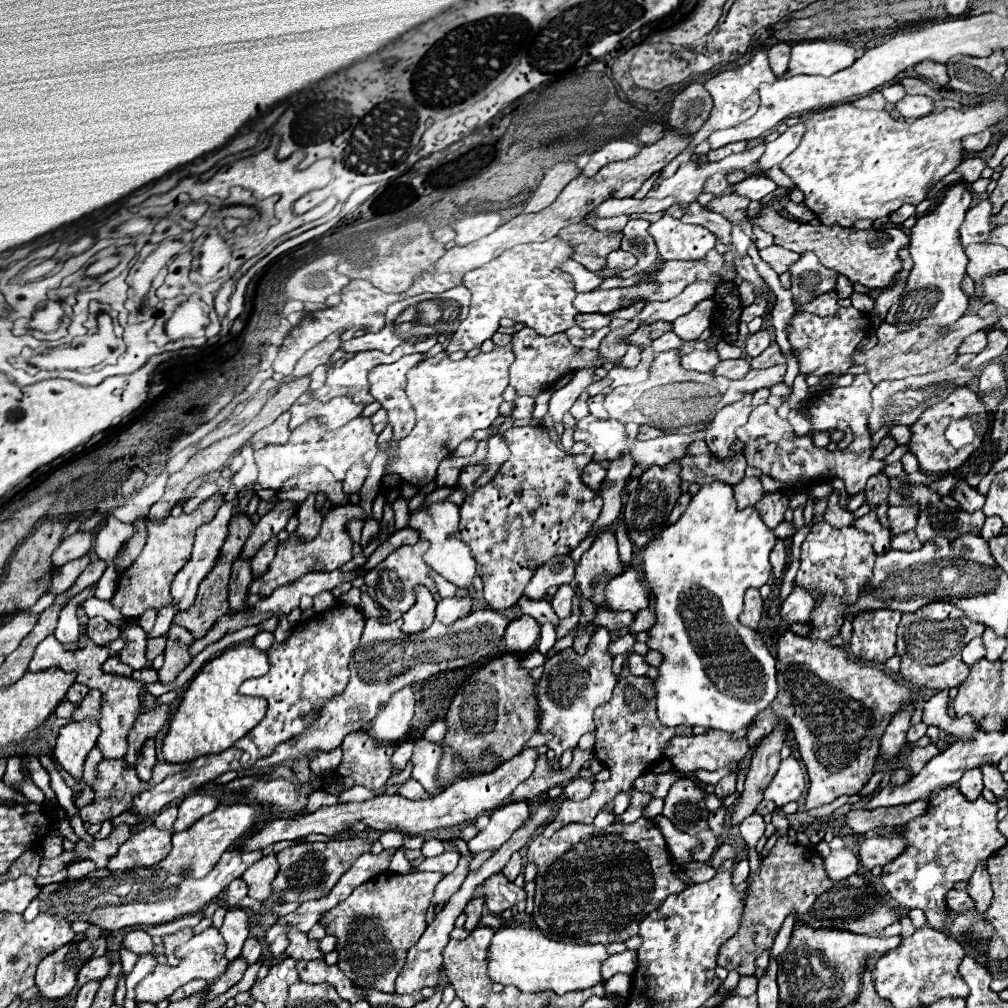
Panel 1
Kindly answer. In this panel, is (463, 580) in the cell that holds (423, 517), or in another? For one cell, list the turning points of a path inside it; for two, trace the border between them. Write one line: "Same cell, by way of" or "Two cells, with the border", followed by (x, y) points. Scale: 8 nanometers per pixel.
Same cell, by way of (438, 549)

